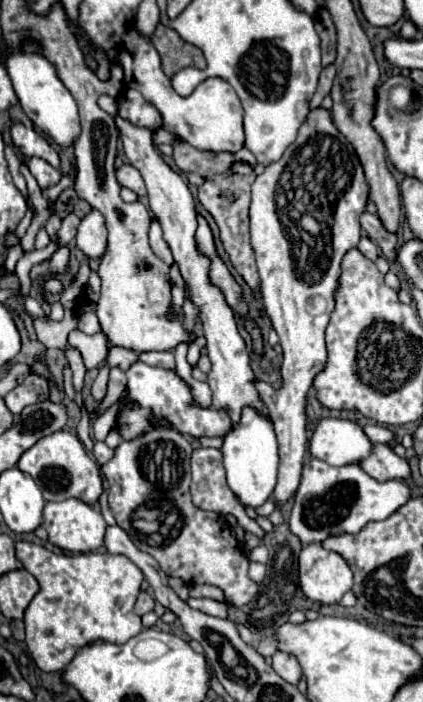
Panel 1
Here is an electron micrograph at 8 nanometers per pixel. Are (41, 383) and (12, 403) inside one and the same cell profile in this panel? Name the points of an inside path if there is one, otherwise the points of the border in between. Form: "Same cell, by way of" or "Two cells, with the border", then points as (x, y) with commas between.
Same cell, by way of (27, 396)

